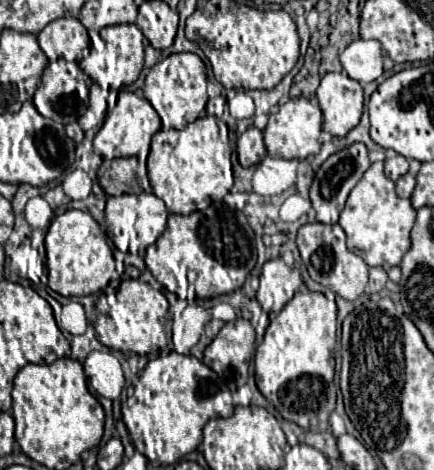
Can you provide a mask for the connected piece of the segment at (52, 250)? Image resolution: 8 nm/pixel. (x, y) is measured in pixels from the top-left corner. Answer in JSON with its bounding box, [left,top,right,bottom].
[46,209,121,297]

